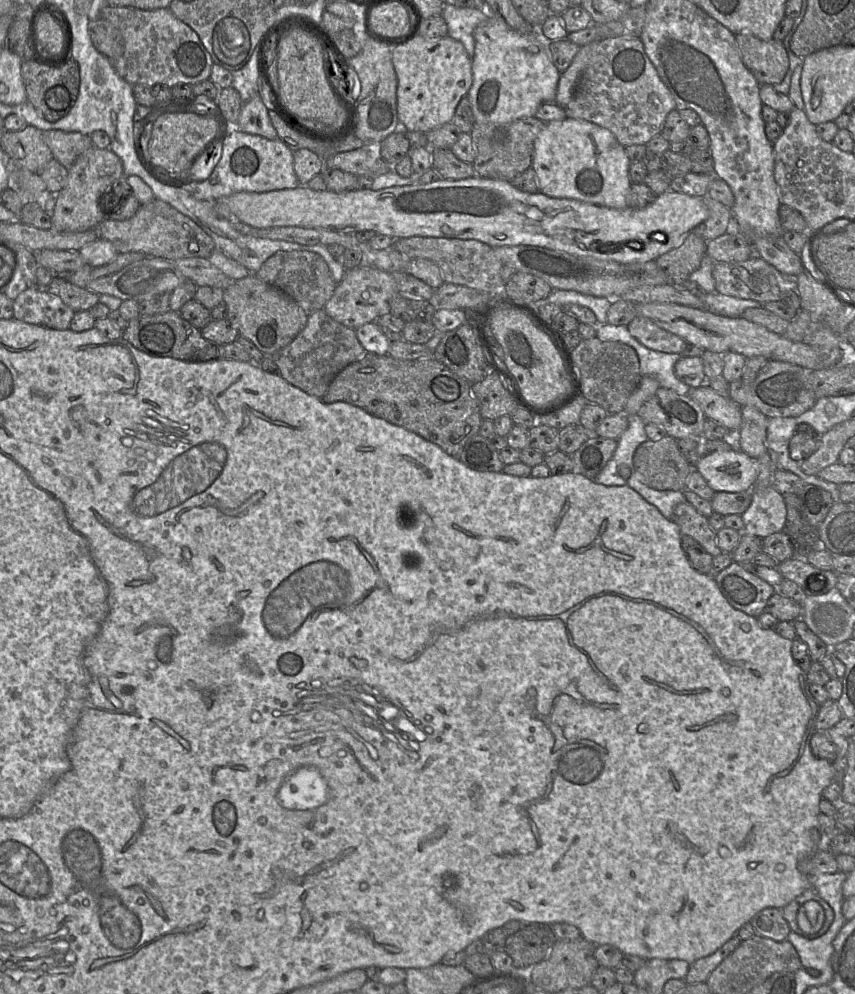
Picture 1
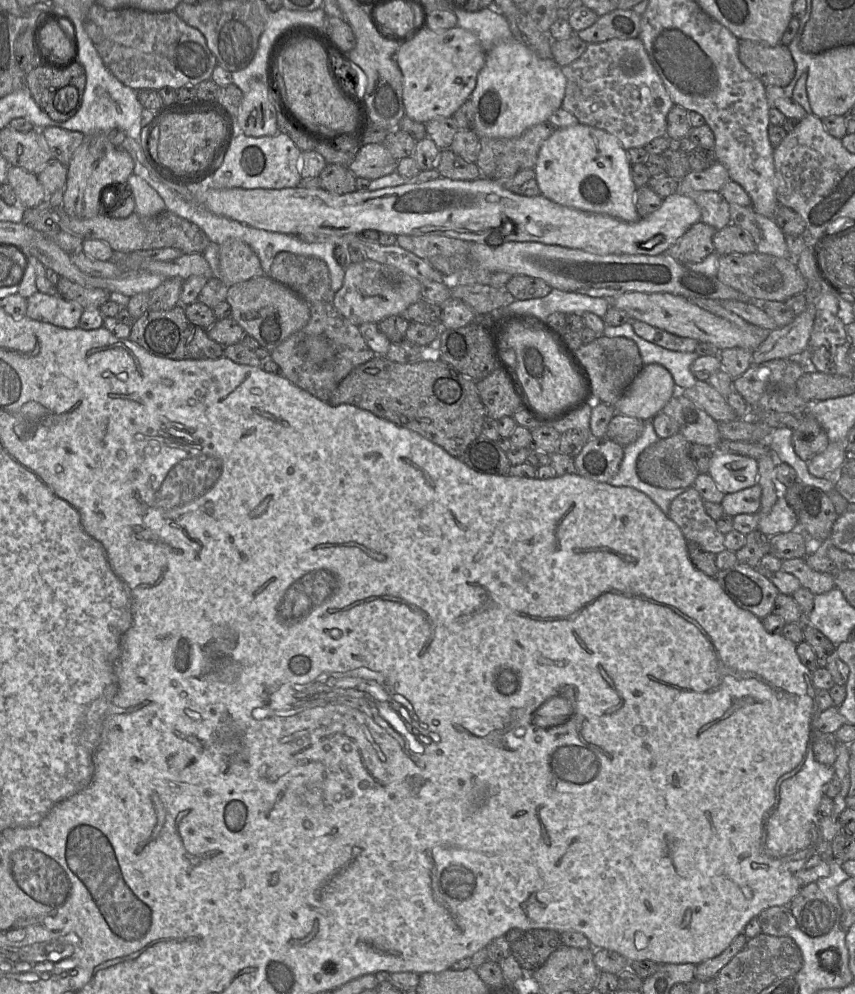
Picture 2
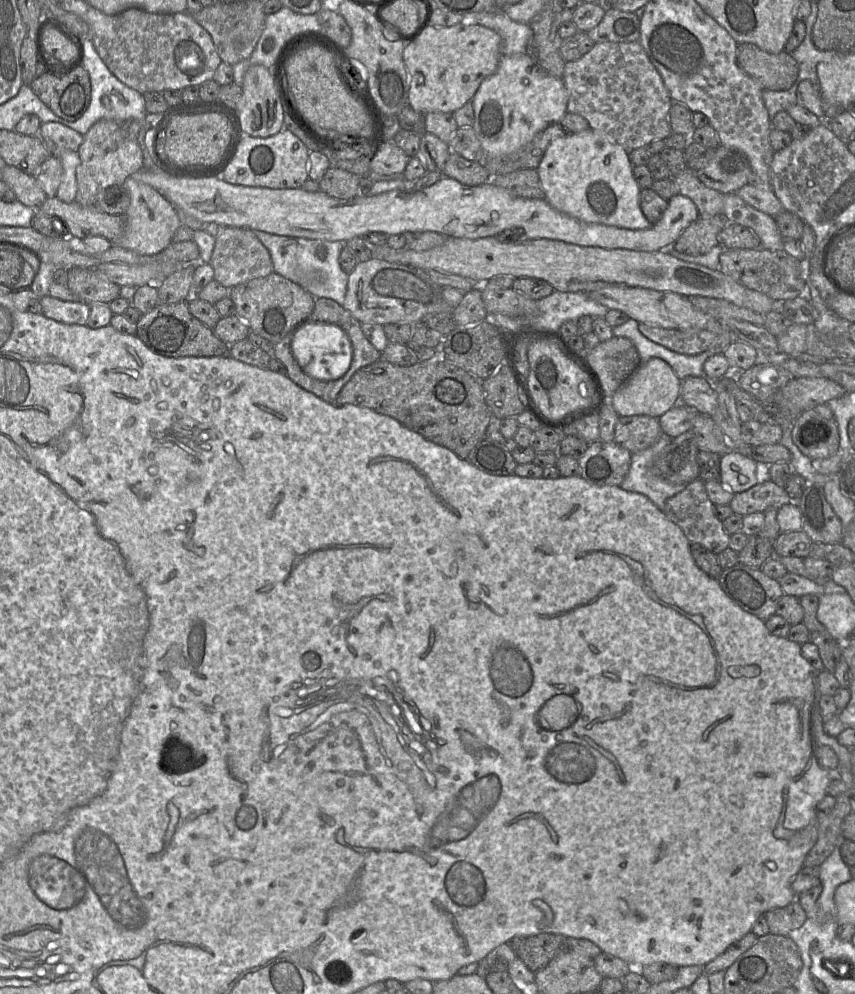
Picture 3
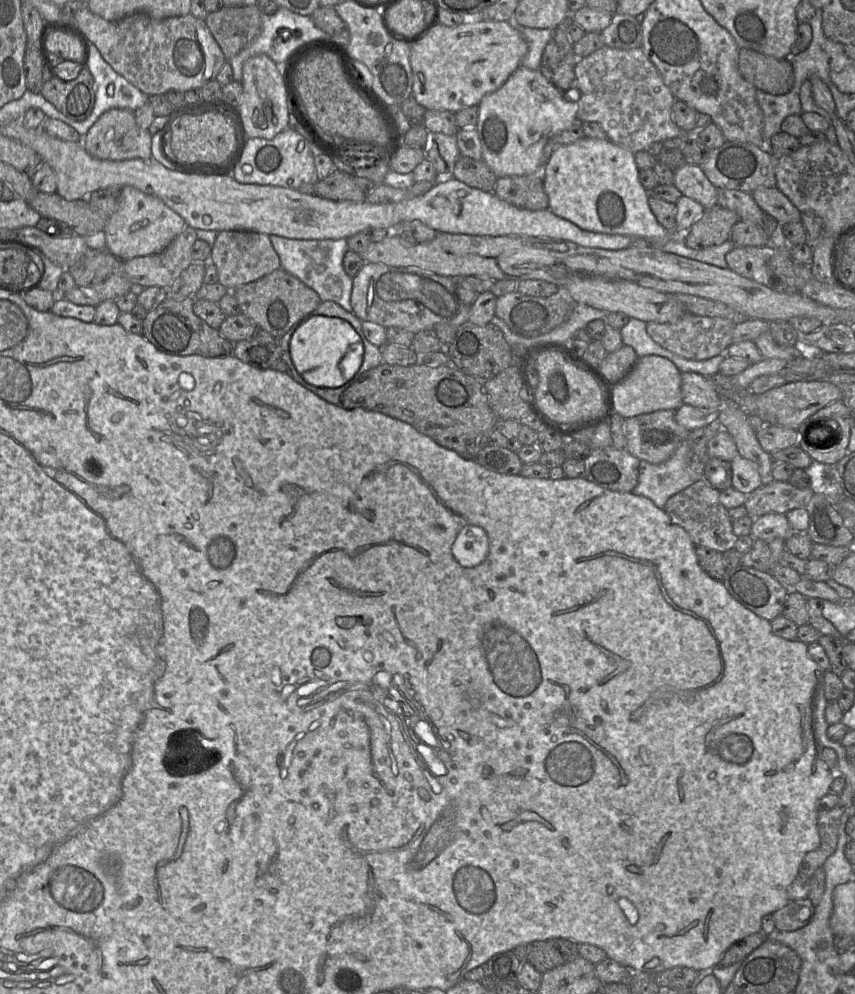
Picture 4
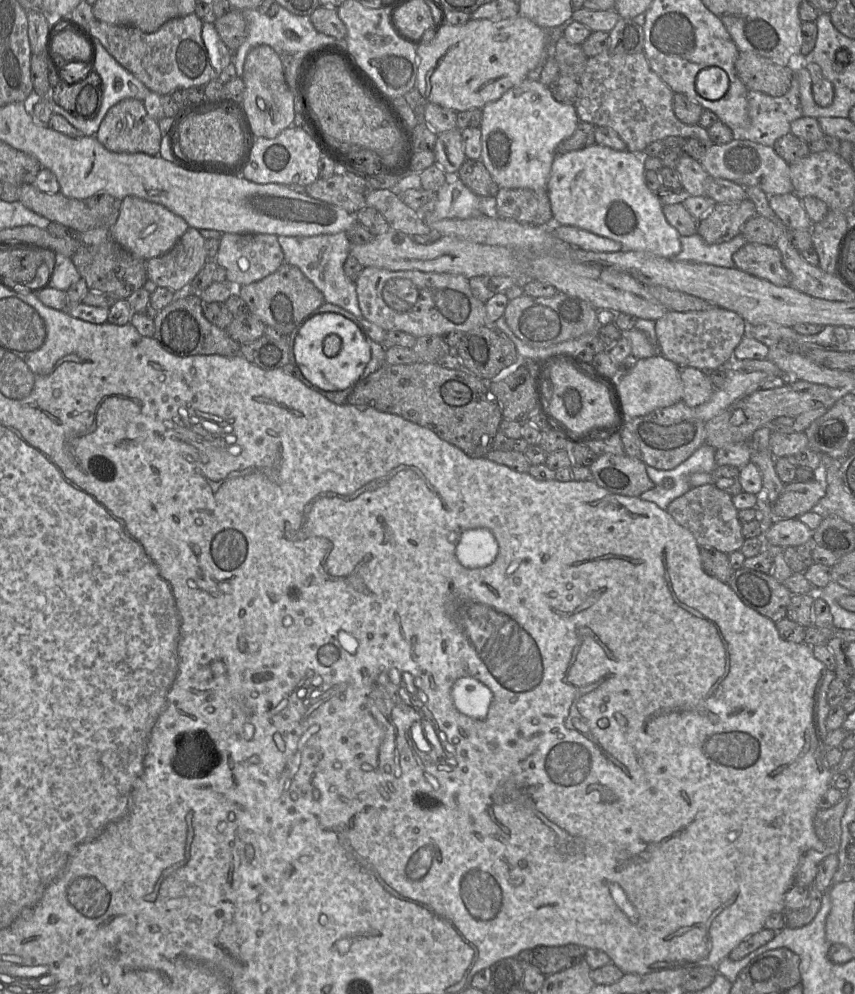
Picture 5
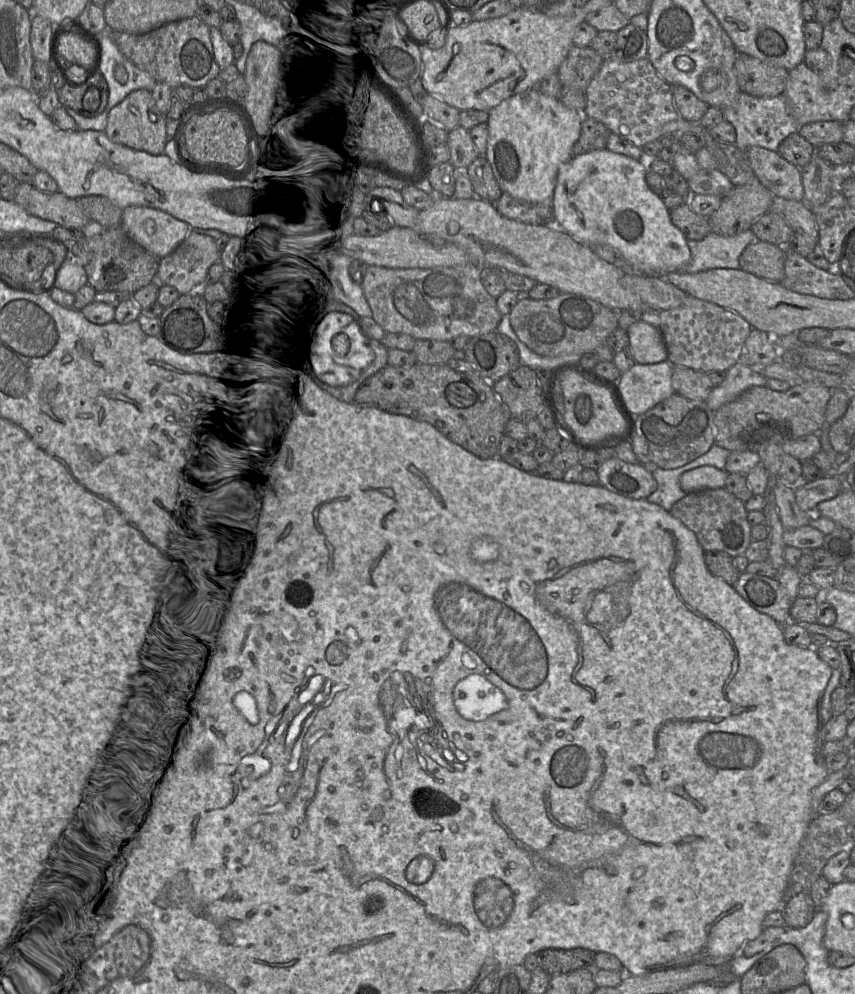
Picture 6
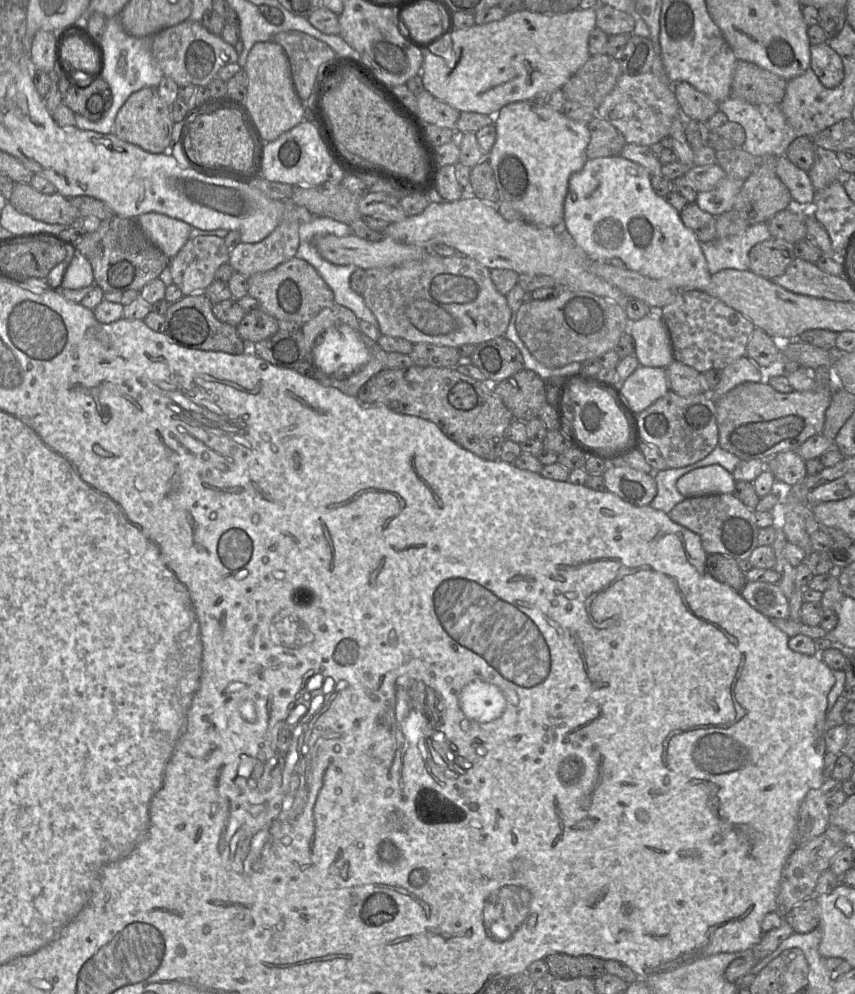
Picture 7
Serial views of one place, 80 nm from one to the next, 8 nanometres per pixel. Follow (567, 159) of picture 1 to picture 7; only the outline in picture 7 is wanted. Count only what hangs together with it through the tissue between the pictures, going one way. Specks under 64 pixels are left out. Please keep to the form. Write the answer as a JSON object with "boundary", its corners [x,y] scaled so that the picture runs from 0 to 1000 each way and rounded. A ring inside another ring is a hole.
{"boundary":[[[723,157],[688,160],[682,169],[669,175],[660,202],[662,231],[691,262],[711,263],[723,259],[733,271],[777,284],[795,293],[827,293],[832,275],[812,233],[804,229],[787,207],[767,195],[761,187],[760,174],[750,166]]]}

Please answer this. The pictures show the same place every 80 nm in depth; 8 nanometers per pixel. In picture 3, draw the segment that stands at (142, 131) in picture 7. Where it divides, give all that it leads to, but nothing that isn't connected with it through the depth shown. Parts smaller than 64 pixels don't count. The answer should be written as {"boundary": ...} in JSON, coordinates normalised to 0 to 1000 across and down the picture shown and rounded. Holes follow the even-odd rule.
{"boundary":[[[119,120],[98,136],[91,150],[95,166],[90,169],[90,195],[88,203],[97,207],[112,207],[115,199],[131,187],[142,188],[150,178],[168,169],[168,148],[160,139],[151,139],[142,130],[142,124]]]}

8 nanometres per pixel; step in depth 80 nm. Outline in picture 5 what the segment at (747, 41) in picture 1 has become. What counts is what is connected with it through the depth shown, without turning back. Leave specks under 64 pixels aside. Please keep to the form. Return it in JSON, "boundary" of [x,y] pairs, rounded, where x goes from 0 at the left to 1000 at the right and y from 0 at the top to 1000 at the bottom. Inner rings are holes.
{"boundary":[[[864,51],[860,69],[876,92],[888,92],[905,98],[924,89],[926,67],[877,51]]]}

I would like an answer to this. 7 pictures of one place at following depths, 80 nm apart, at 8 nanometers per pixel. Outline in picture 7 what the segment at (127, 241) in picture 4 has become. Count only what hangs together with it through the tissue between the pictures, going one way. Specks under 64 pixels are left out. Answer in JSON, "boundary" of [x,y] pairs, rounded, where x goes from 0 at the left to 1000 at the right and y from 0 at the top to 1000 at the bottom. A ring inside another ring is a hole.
{"boundary":[[[171,214],[161,219],[168,233],[198,261],[204,260],[222,240],[226,227],[188,214]]]}

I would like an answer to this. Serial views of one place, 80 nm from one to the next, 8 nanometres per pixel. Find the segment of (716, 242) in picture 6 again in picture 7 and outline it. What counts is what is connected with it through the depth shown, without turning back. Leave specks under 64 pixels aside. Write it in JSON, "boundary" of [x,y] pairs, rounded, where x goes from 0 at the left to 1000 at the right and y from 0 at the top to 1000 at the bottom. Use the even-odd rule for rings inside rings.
{"boundary":[[[896,224],[878,226],[870,234],[820,244],[828,272],[836,276],[847,271],[876,272],[876,253],[902,240]]]}

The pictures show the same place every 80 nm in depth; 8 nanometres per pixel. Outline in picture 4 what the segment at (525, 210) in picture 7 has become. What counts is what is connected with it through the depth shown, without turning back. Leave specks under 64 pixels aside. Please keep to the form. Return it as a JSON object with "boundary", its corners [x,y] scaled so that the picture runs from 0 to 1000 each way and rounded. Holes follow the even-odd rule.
{"boundary":[[[608,65],[580,92],[567,96],[559,106],[558,132],[564,146],[564,160],[581,179],[588,177],[625,175],[636,178],[636,149],[644,138],[663,131],[675,119],[673,98],[664,98],[649,88],[632,70]]]}

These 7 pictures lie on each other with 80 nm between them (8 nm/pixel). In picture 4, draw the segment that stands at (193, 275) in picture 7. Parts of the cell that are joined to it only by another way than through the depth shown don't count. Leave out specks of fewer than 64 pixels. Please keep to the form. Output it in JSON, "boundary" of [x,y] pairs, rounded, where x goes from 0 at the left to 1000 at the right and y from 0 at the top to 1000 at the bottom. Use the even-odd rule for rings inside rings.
{"boundary":[[[218,229],[187,255],[145,263],[154,287],[195,289],[225,265],[225,248],[232,241],[229,230]]]}

